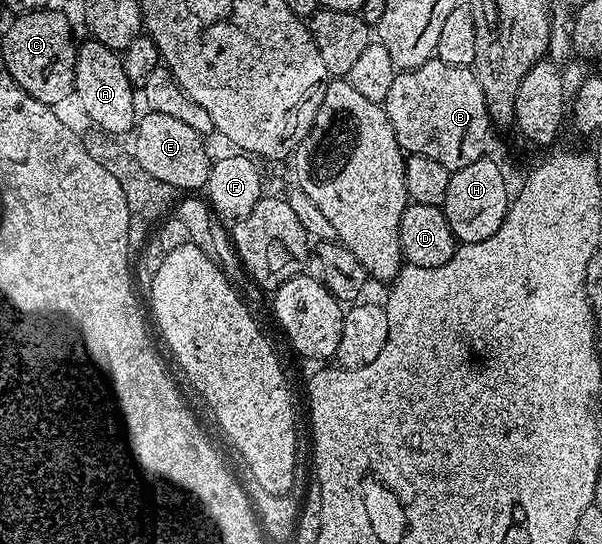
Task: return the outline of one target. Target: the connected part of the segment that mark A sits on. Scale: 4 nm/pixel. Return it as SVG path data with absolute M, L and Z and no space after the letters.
M92 38L83 39L77 45L75 58L75 82L73 91L76 99L81 99L81 108L90 120L94 129L100 130L110 137L121 138L121 135L132 133L135 128L133 116L133 92L135 85L123 74L120 55L112 52Z

